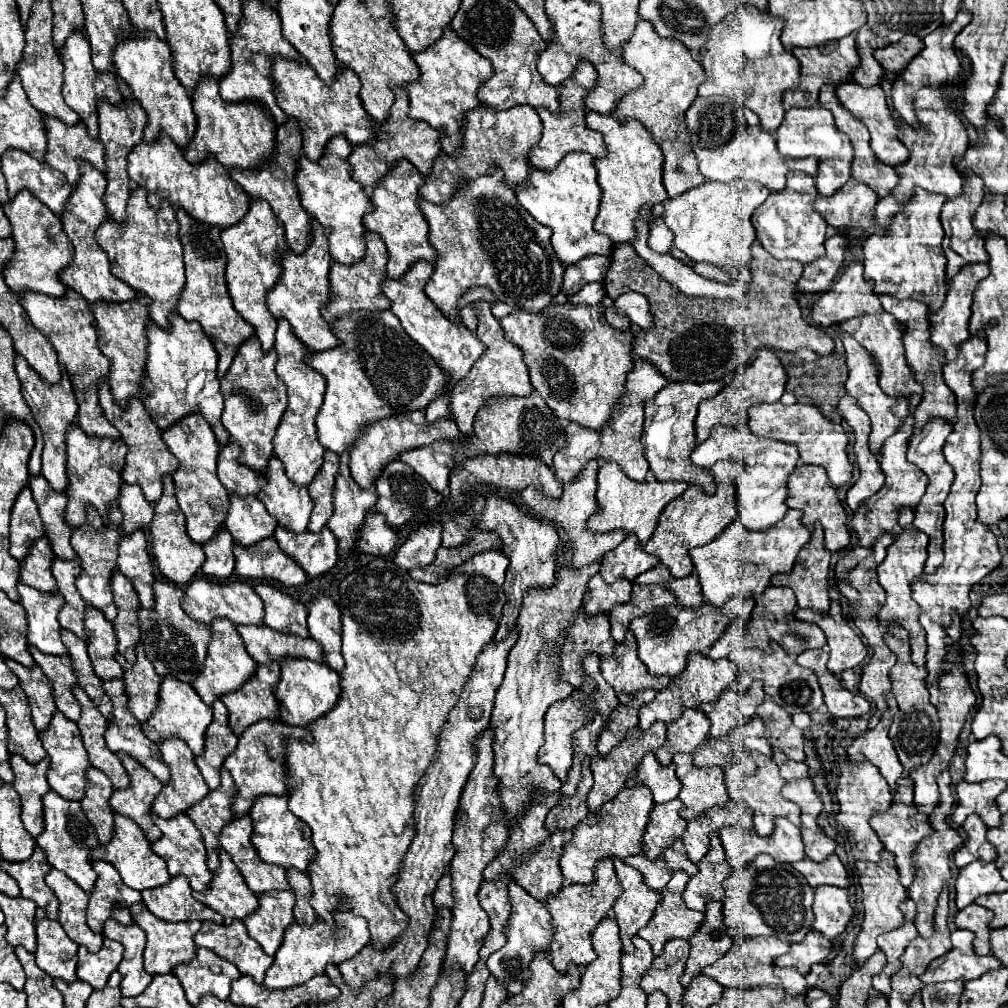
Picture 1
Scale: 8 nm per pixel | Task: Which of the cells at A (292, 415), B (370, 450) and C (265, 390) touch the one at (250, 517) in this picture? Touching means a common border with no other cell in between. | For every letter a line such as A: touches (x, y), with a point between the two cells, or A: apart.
A: apart
B: apart
C: apart

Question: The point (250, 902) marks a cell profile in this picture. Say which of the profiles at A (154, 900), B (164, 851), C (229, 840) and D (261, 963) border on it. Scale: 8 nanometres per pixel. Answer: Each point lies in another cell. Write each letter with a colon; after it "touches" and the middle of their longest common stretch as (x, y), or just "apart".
A: touches (213, 910)
B: touches (209, 883)
C: touches (239, 870)
D: touches (232, 920)

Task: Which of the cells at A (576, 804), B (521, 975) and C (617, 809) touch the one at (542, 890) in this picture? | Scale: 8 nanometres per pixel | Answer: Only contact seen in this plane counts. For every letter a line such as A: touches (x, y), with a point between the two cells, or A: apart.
A: touches (560, 829)
B: touches (526, 890)
C: touches (561, 855)

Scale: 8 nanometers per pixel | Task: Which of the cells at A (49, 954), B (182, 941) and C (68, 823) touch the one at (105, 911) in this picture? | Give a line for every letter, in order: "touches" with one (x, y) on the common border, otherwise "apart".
A: apart
B: touches (130, 910)
C: touches (96, 875)

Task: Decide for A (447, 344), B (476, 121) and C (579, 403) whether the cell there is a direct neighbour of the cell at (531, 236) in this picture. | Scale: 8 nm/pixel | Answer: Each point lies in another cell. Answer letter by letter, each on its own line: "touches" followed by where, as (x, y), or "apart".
A: touches (434, 302)
B: touches (469, 179)
C: touches (533, 312)

